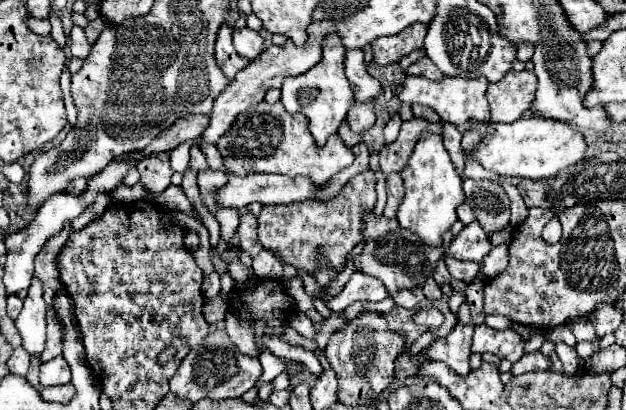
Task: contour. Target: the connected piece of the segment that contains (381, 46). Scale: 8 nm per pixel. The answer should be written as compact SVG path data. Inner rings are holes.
M413 23L393 37L379 37L373 41L373 61L375 65L399 63L411 51L423 49L423 39L427 33L425 23Z

